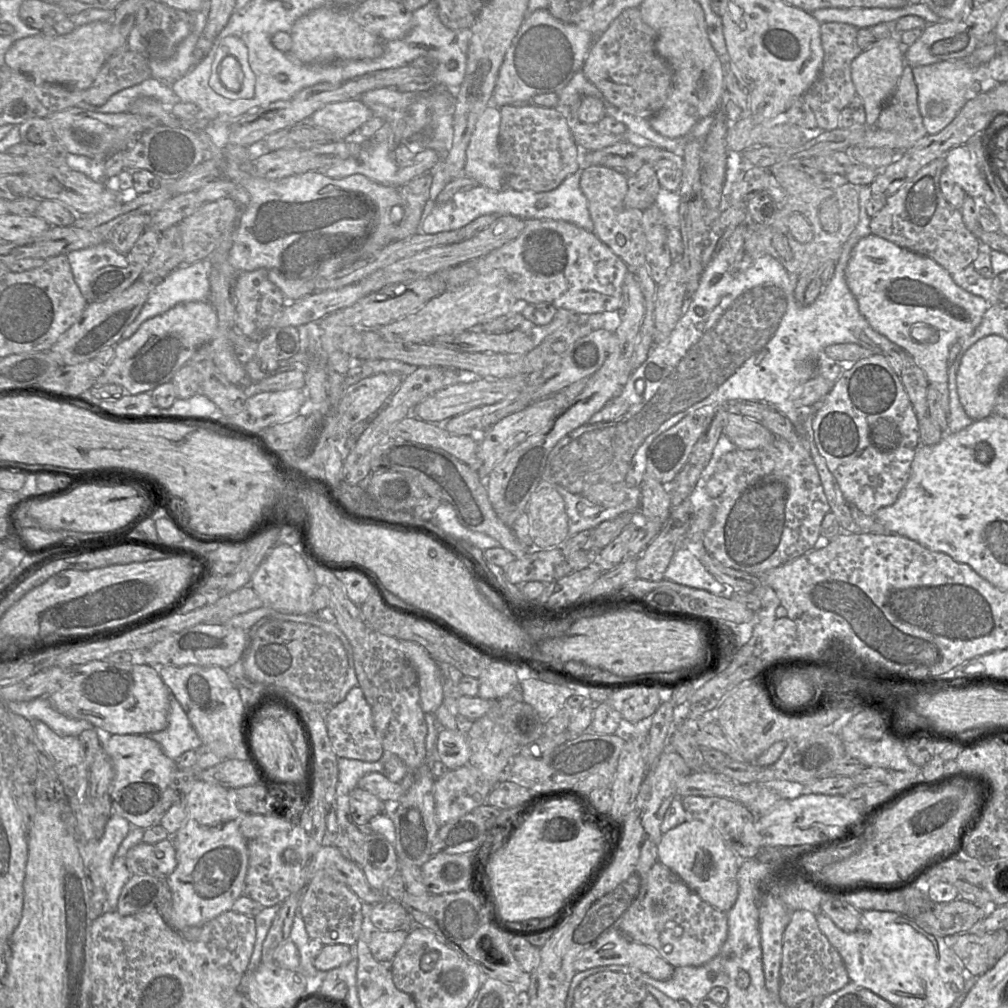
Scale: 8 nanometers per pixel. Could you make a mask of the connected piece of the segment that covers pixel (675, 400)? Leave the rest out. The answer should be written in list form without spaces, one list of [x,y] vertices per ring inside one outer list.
[[[862,186],[858,189],[860,207],[858,224],[842,247],[832,279],[812,304],[801,306],[797,303],[792,276],[773,256],[764,254],[753,262],[734,261],[731,247],[726,241],[703,269],[690,306],[670,335],[662,342],[655,343],[647,359],[640,367],[633,370],[621,391],[601,411],[554,446],[544,471],[543,483],[551,484],[564,500],[569,536],[594,529],[602,522],[612,520],[623,513],[638,511],[641,483],[646,474],[647,450],[652,441],[701,407],[711,404],[721,406],[735,401],[764,402],[794,424],[796,431],[809,448],[831,512],[836,514],[843,529],[859,533],[859,527],[852,518],[849,505],[825,459],[817,449],[812,418],[806,418],[804,409],[797,408],[791,399],[792,392],[798,386],[816,375],[823,351],[829,345],[854,343],[873,354],[884,355],[889,349],[899,353],[899,346],[876,332],[860,313],[857,300],[846,282],[845,271],[853,248],[862,238],[871,234],[871,217],[866,212],[867,203],[872,197],[871,188]]]

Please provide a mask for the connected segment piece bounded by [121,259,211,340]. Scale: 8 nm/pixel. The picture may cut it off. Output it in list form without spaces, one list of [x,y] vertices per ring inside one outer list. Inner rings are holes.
[[[208,259],[190,265],[181,265],[152,286],[148,297],[137,315],[123,331],[121,340],[130,338],[146,320],[162,314],[182,302],[207,301],[210,295],[210,268]]]

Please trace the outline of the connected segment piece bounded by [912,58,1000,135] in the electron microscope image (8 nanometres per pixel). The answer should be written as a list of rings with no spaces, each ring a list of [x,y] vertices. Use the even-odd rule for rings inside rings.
[[[967,58],[912,67],[912,73],[918,91],[919,112],[923,118],[923,124],[928,135],[937,134],[947,127],[955,119],[967,101],[978,95],[971,91],[971,84],[973,82],[980,82],[982,93],[988,92],[1000,84],[990,77],[987,65],[970,64]],[[930,102],[944,103],[944,113],[939,117],[931,117],[927,111]]]

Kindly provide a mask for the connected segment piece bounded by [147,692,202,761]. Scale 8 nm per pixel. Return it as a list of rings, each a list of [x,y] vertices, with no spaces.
[[[171,692],[167,727],[162,731],[147,735],[161,746],[167,757],[174,761],[184,752],[196,750],[202,745],[187,714]]]

